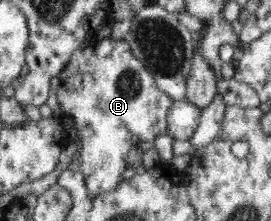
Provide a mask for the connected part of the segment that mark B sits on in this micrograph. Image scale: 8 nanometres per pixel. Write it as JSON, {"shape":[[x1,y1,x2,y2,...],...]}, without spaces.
{"shape":[[103,38,86,47,77,48,58,73,57,101,62,117,70,117,75,125,76,135,81,141,81,172,85,176,92,199,103,192,113,191,123,180,122,173,127,169,126,157,132,144,140,141,153,141,158,135,168,133,166,113,174,102,156,86,154,75,143,62,133,55,126,40]]}

